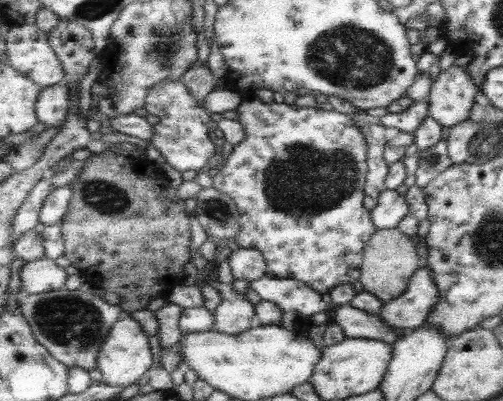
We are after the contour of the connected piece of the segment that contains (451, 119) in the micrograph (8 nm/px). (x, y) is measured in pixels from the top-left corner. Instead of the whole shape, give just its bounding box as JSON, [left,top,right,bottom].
[429,65,478,127]

